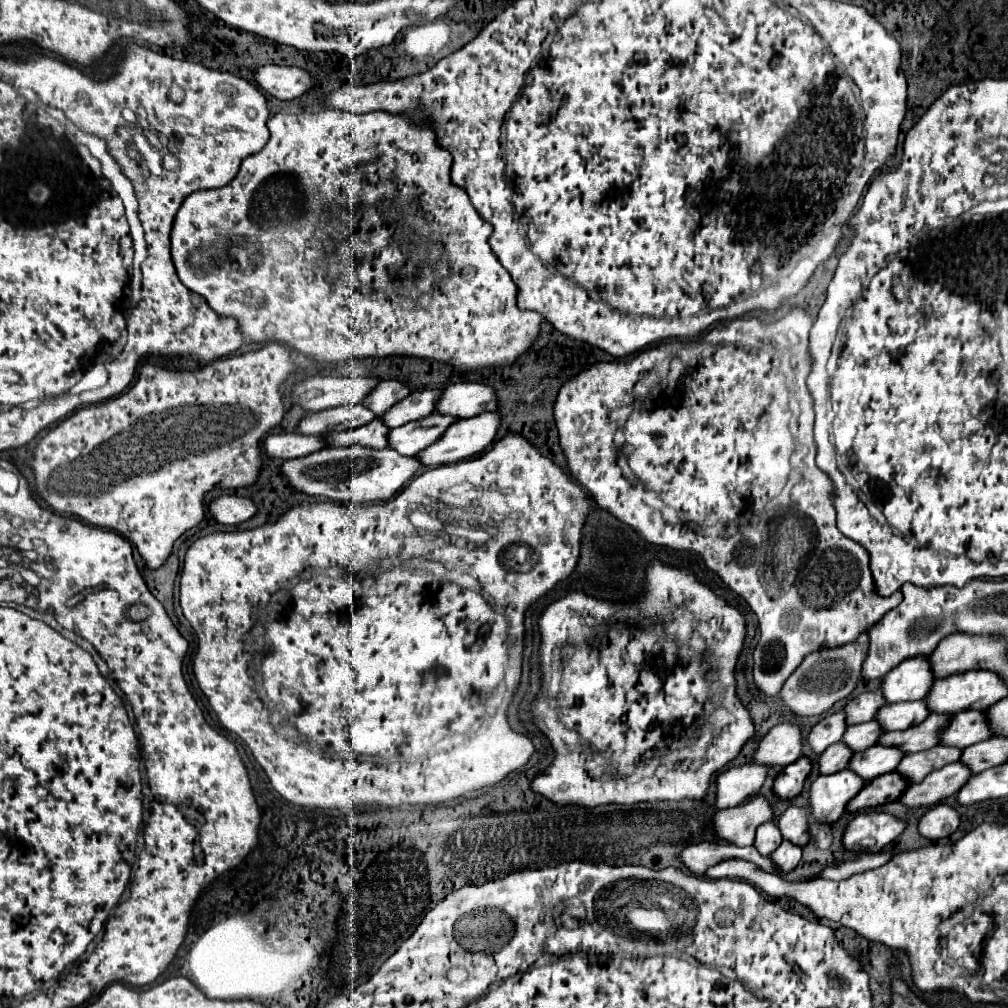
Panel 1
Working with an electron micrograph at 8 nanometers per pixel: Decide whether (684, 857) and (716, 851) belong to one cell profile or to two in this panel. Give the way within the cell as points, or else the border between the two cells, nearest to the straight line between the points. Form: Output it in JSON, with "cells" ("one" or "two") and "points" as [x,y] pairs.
{"cells":"one","points":[[699,852]]}

